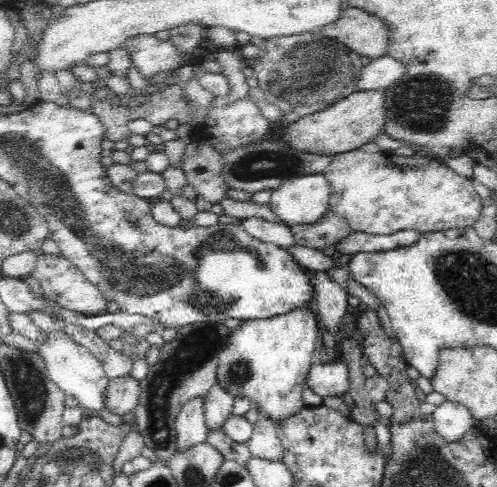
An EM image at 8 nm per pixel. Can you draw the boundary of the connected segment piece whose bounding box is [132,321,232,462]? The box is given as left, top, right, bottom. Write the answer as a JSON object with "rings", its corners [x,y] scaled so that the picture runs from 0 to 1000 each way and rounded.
{"rings":[[[423,659],[362,671],[352,694],[322,717],[322,737],[302,749],[292,774],[280,780],[280,828],[268,848],[292,916],[314,928],[316,940],[340,949],[354,928],[354,860],[366,832],[382,819],[410,815],[435,786],[441,725],[463,694],[449,661]]]}

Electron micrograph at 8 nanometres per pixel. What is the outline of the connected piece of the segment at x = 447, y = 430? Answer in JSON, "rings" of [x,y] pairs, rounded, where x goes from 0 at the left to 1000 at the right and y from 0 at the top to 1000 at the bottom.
{"rings":[[[897,821],[883,830],[867,850],[875,887],[901,906],[922,906],[958,862],[948,846],[926,828]]]}

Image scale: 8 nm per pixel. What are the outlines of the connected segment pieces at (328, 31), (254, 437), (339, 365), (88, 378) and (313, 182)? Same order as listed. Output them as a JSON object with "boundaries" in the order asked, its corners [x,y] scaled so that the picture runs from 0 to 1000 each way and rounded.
{"boundaries":[[[[696,16],[668,49],[648,53],[638,68],[700,94],[708,115],[720,109],[720,123],[726,115],[757,121],[775,113],[779,62],[773,47],[724,16]]],[[[539,860],[517,862],[509,873],[509,889],[495,908],[505,932],[539,947],[563,945],[569,916],[555,875],[549,875]]],[[[634,739],[616,776],[616,797],[648,817],[684,813],[702,799],[700,749],[694,743]]],[[[109,682],[93,686],[93,694],[76,706],[76,725],[91,739],[99,772],[125,805],[149,813],[175,848],[197,850],[209,842],[209,805],[217,797],[219,776],[207,747],[177,717],[149,702],[133,682]]],[[[652,355],[594,361],[547,388],[541,425],[579,468],[630,460],[662,435],[662,378]]]]}

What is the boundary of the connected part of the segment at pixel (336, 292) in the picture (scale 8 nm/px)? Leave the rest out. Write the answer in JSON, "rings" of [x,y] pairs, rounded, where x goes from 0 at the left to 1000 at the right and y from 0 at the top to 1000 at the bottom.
{"rings":[[[654,556],[628,563],[628,585],[634,587],[632,641],[640,645],[656,682],[676,690],[684,682],[682,669],[700,628],[702,604]]]}

